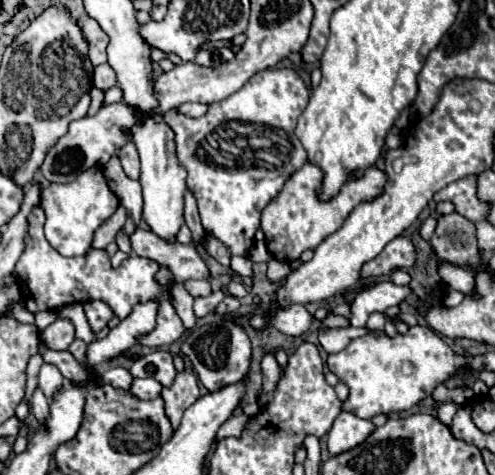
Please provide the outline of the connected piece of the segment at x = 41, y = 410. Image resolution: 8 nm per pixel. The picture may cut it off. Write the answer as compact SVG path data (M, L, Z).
M39 388L35 390L35 394L31 398L31 410L39 422L45 420L45 412L49 412L49 400L45 398L45 394Z

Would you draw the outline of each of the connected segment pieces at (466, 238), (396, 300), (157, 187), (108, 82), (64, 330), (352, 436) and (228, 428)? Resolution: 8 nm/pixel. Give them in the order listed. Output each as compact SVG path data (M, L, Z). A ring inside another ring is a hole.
M449 214L437 218L435 234L429 240L433 254L455 266L479 264L479 248L475 238L475 226L461 214Z
M391 280L363 288L351 302L351 326L365 326L371 312L383 312L389 306L399 306L410 292L407 286L397 286Z
M147 116L141 128L133 128L133 142L141 156L141 188L143 188L143 220L151 232L165 242L177 242L179 228L185 224L183 206L187 192L187 172L177 164L173 148L173 130L163 122L161 116Z
M101 64L95 68L95 74L93 74L93 86L95 88L107 90L115 84L117 84L117 78L113 76L113 68L109 68L109 64Z
M57 318L51 326L47 326L41 332L43 344L53 350L67 350L69 344L73 342L73 338L75 338L73 324L69 324L69 320L61 320L61 318Z
M341 412L333 422L333 456L361 444L373 428L371 420L363 420L351 412Z
M233 414L219 430L217 430L217 440L223 440L227 436L239 436L241 428L245 428L245 420L249 420L249 416L245 414Z

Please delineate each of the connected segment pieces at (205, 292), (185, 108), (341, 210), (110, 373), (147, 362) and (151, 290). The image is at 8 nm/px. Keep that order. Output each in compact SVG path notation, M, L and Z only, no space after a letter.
M185 280L185 290L193 296L193 298L199 298L199 296L209 296L211 294L211 284L209 280Z
M189 102L189 104L183 104L183 106L179 106L179 110L181 112L185 112L187 116L193 116L193 118L199 118L199 116L203 116L205 112L207 112L207 104L199 104L199 102Z
M307 162L303 168L299 168L287 182L277 200L265 208L261 214L261 230L267 240L267 250L273 254L273 258L281 262L299 260L301 252L315 250L327 236L331 236L335 230L341 228L349 212L363 200L371 200L373 196L381 194L381 188L385 186L385 174L379 168L367 168L361 176L351 178L343 184L343 188L333 196L331 200L321 200L319 190L323 184L323 170L317 164Z
M111 366L107 368L103 374L101 374L101 380L105 384L111 384L113 388L123 388L123 390L129 390L129 380L133 380L133 376L121 368L121 366Z
M151 350L151 352L143 354L141 358L137 358L133 362L129 372L135 378L151 376L151 378L159 380L163 386L169 386L173 382L173 376L177 374L173 368L173 358L167 350Z
M35 206L31 210L27 222L29 222L29 232L25 238L25 250L15 266L15 276L21 288L21 302L29 312L37 314L43 310L59 310L67 304L89 302L89 298L91 300L99 298L111 306L117 318L123 320L131 312L133 304L159 298L161 308L158 310L155 330L149 336L145 336L141 344L147 348L159 348L159 346L169 346L183 336L185 328L171 304L169 288L159 288L159 284L155 282L155 272L159 268L155 260L131 256L123 260L119 268L111 268L109 254L105 250L95 250L95 248L89 248L83 256L65 258L45 240L43 234L45 212L41 206Z

